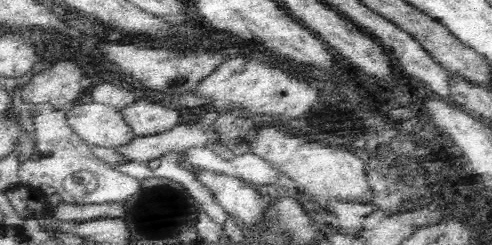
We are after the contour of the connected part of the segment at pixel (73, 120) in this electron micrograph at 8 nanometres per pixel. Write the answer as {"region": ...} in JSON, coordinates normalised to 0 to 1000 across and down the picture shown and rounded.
{"region":[[[157,416],[134,453],[134,506],[142,539],[185,600],[236,600],[270,563],[244,457],[220,429]]]}

